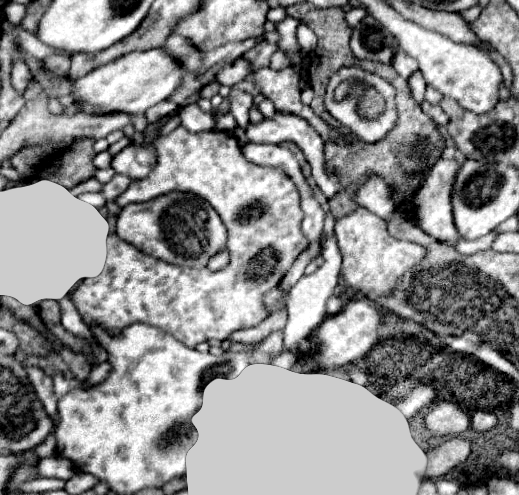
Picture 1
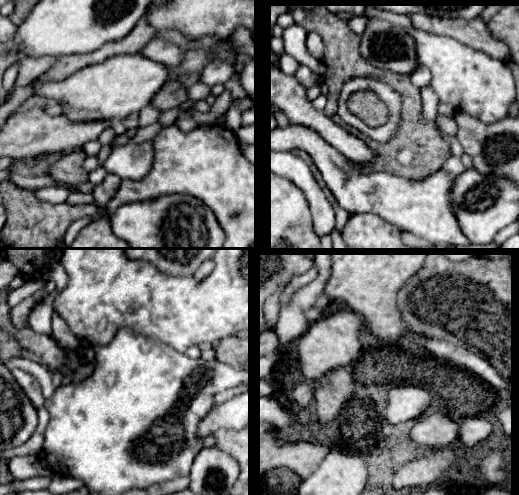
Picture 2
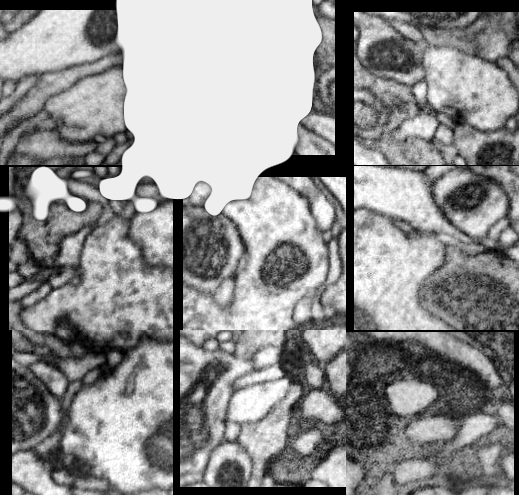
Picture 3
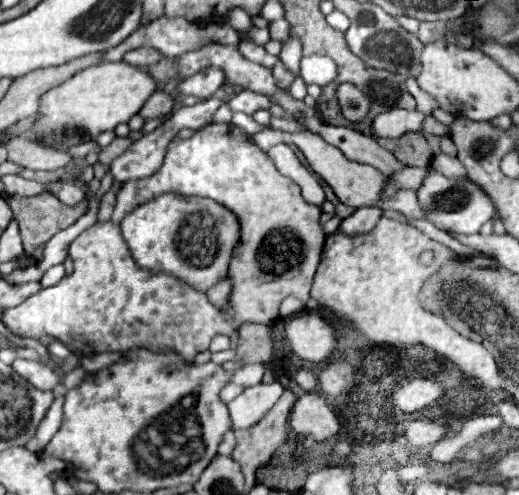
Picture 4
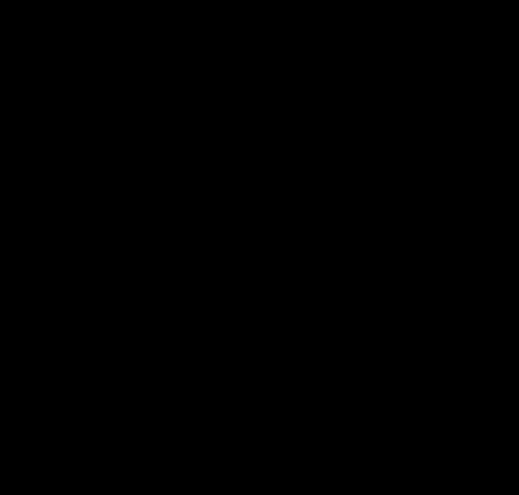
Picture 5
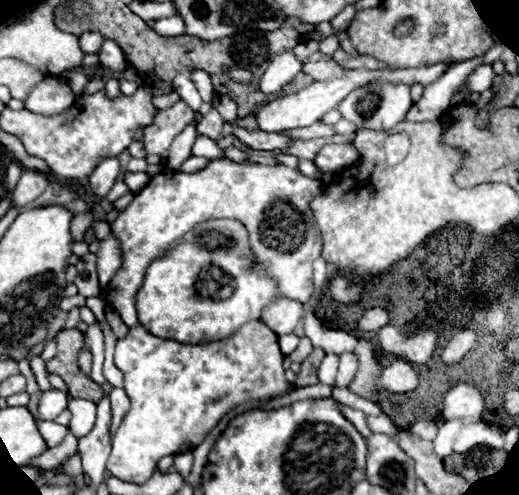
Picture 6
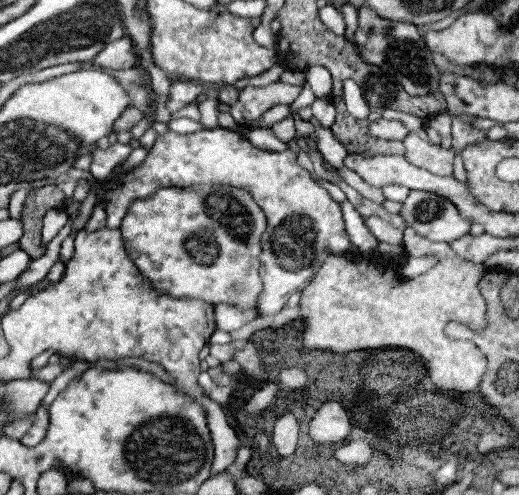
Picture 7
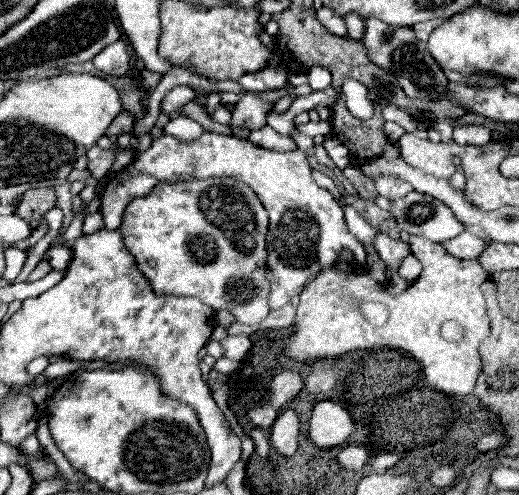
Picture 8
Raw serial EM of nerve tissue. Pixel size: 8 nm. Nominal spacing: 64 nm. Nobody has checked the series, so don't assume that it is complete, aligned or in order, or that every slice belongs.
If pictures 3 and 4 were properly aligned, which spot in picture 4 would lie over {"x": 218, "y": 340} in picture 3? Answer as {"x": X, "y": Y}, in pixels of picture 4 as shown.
{"x": 212, "y": 349}

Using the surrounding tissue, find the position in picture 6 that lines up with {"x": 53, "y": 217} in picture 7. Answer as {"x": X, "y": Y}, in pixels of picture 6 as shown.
{"x": 82, "y": 357}

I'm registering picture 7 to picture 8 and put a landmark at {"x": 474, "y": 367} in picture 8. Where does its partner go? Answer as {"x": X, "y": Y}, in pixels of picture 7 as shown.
{"x": 474, "y": 367}

